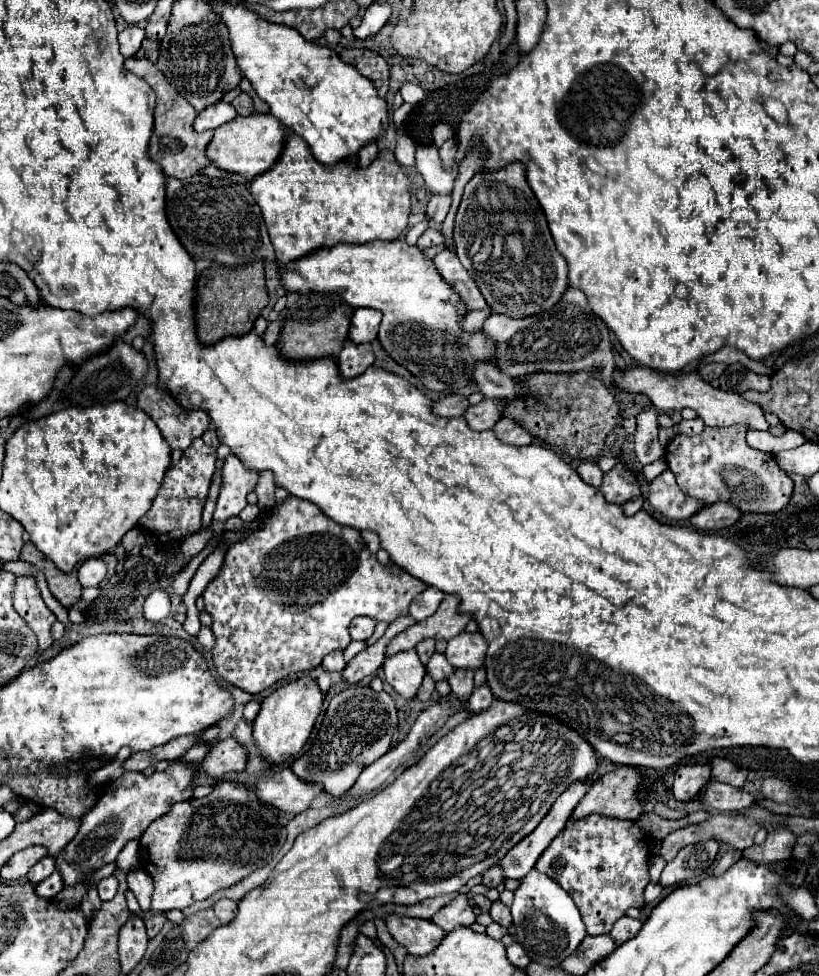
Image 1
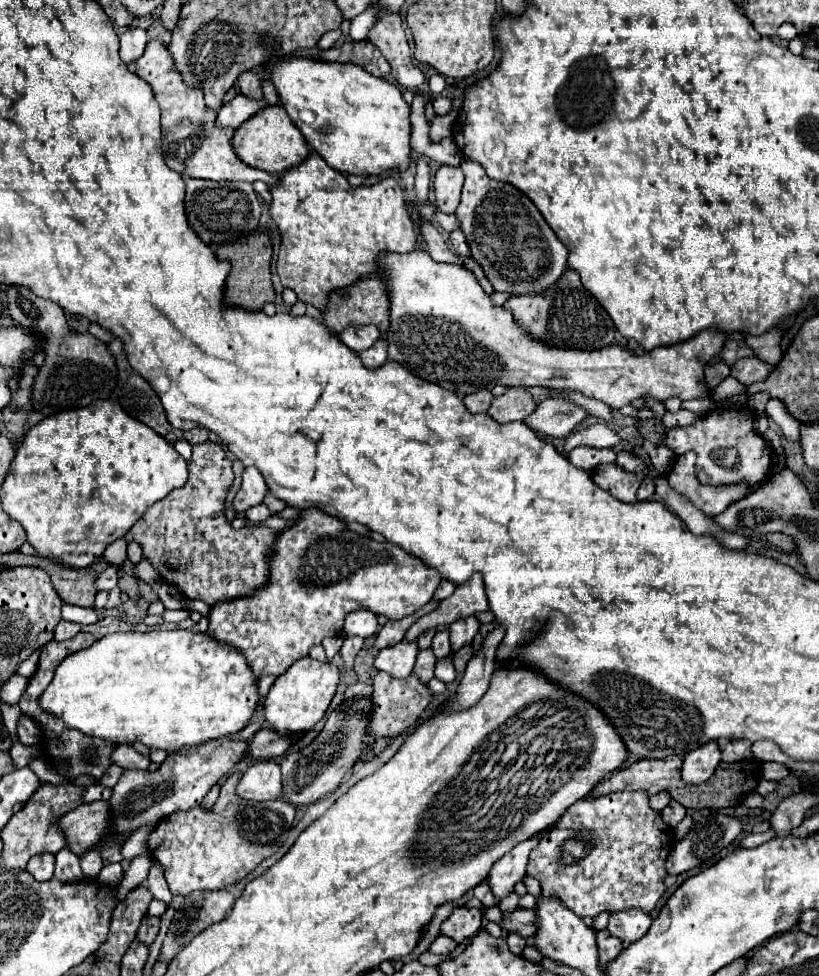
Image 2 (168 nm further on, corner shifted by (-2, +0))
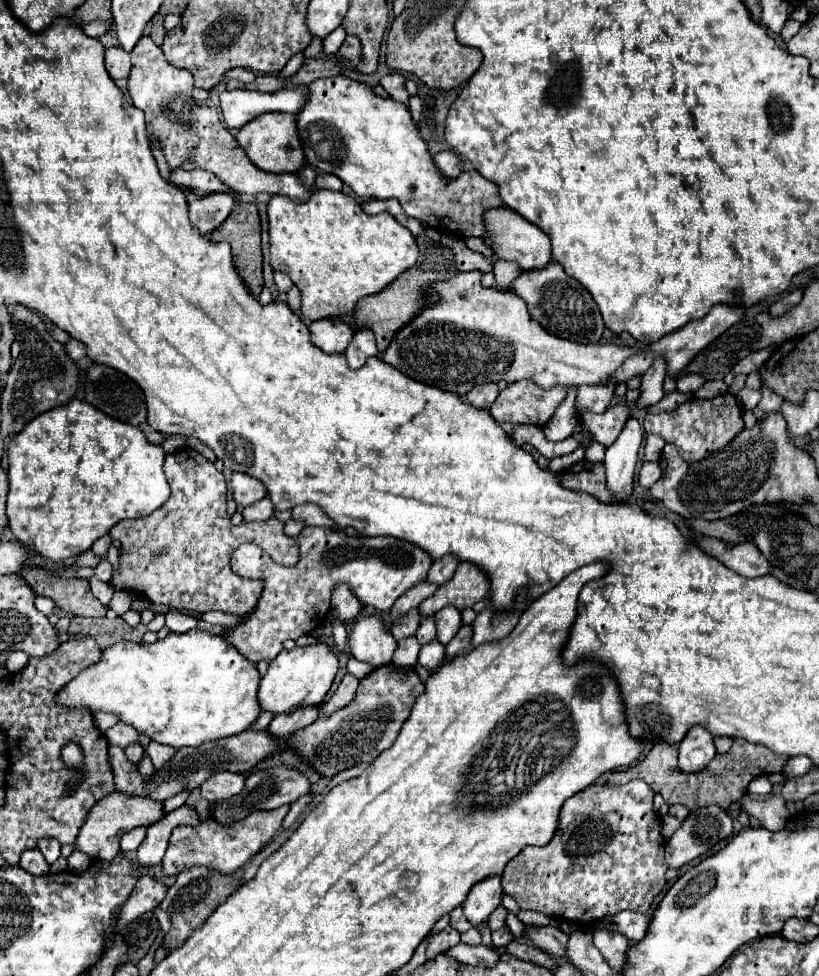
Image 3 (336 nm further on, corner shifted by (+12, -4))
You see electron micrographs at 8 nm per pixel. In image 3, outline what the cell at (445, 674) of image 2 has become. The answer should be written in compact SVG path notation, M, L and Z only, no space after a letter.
M435 639L429 641L427 645L423 645L421 651L419 651L419 663L425 669L429 669L429 671L433 671L435 667L439 667L439 663L441 663L443 657L445 657L445 647L439 641L435 641Z

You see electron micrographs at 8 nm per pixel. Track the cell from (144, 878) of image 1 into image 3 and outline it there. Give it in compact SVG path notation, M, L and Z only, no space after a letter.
M183 805L177 811L167 813L161 821L157 821L157 825L149 825L147 827L147 837L145 837L145 841L139 845L139 849L135 853L137 863L143 865L143 867L151 867L151 865L161 863L161 859L165 855L165 849L167 849L169 835L173 831L173 827L177 827L181 823L197 825L199 817L191 807Z

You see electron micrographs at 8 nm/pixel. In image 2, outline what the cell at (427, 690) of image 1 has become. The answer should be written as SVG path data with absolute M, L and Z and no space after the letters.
M431 649L419 651L413 673L419 677L419 681L423 681L423 685L427 685L433 679L433 669L435 669L435 655L433 655L433 651Z

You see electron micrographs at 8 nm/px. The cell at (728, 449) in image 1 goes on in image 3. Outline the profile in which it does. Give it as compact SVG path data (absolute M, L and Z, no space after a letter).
M725 393L713 399L691 399L685 401L683 405L675 407L673 411L661 411L661 413L647 413L643 421L645 433L657 433L661 435L667 443L675 443L679 449L679 455L687 461L699 461L711 451L721 449L727 445L741 429L741 405L737 403L735 395Z

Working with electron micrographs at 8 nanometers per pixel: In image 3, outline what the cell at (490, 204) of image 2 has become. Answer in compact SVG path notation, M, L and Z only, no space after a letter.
M503 207L503 209L491 209L485 213L485 227L487 235L483 237L485 243L495 251L497 259L513 259L521 265L521 271L541 269L551 261L551 241L549 237L533 223L529 223L519 213Z

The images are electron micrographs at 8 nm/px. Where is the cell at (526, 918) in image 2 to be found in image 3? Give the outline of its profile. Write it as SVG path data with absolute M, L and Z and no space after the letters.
M527 927L527 939L553 957L565 957L569 935L557 927Z

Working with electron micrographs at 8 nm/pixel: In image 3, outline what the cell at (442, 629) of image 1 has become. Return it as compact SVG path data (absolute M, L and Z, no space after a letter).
M461 561L455 571L455 577L449 579L445 585L441 585L437 593L433 593L433 597L427 597L419 605L419 611L423 613L423 617L429 617L449 603L455 605L459 611L463 611L465 607L473 607L477 601L485 599L487 591L489 581L485 581L485 573L481 573L477 565Z

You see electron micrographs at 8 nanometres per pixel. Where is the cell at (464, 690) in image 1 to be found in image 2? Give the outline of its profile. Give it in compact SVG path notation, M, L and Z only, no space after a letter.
M467 645L467 647L463 647L463 649L459 649L457 653L453 653L453 657L451 657L451 661L453 661L453 667L455 667L455 671L457 671L457 675L461 675L461 673L465 671L465 667L467 667L467 663L471 661L471 657L473 657L473 649L471 649L471 645Z

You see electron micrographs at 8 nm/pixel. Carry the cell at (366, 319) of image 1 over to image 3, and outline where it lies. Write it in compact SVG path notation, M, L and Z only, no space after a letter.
M337 317L317 319L311 323L309 331L313 345L323 349L325 353L343 353L355 335L353 329Z

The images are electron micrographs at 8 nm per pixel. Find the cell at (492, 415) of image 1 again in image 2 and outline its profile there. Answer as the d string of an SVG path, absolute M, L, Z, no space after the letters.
M511 387L507 393L503 393L491 403L491 409L487 409L487 415L497 423L505 425L511 421L523 421L535 409L535 405L537 403L533 401L529 391Z

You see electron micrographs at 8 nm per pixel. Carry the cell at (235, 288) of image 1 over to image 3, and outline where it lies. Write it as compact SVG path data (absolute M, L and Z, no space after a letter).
M237 203L229 219L225 219L213 233L211 241L227 241L233 247L233 261L237 265L239 275L245 279L247 287L253 295L259 295L263 289L263 255L261 255L261 223L255 203Z

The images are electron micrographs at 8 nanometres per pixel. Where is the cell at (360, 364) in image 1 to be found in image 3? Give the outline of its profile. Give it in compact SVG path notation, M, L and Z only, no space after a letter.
M361 329L355 333L353 341L349 343L349 347L345 349L345 357L347 357L347 363L349 367L353 369L359 369L365 365L365 361L373 355L379 355L377 351L377 345L375 345L375 335L373 331L367 331L367 329Z

